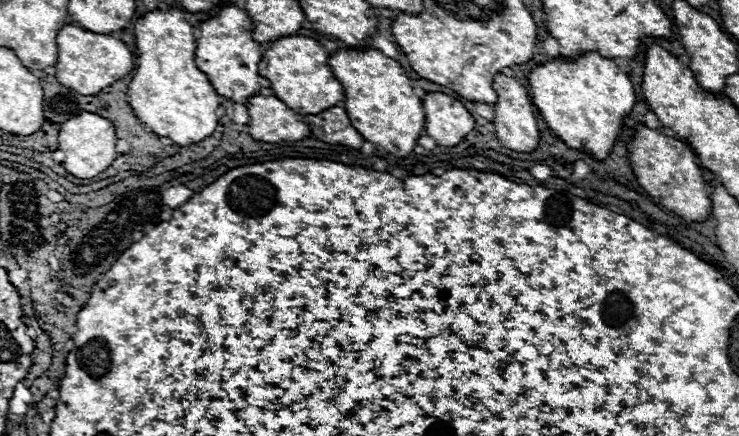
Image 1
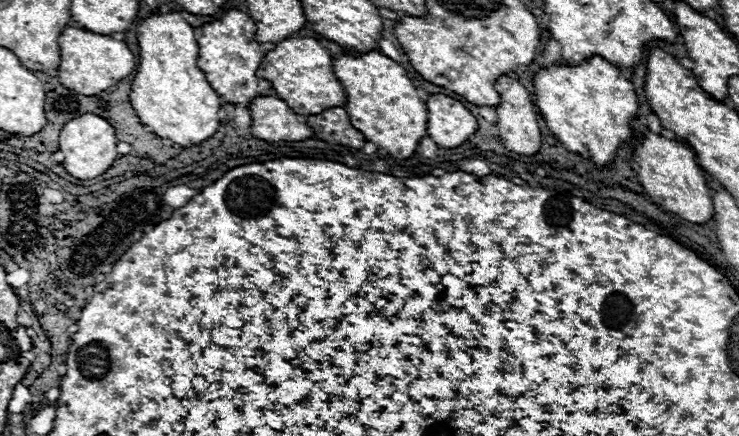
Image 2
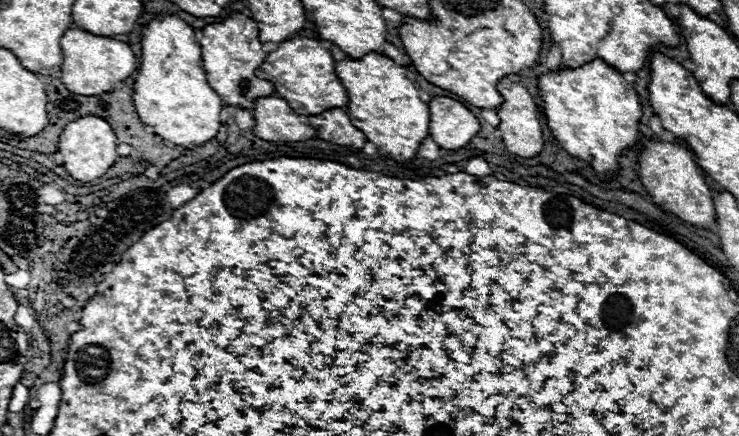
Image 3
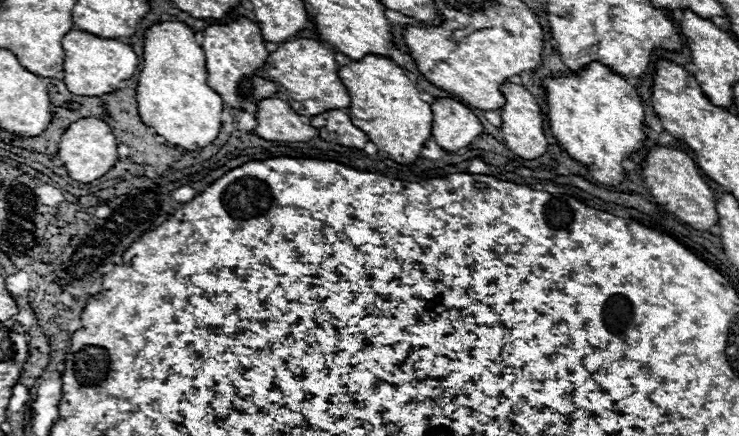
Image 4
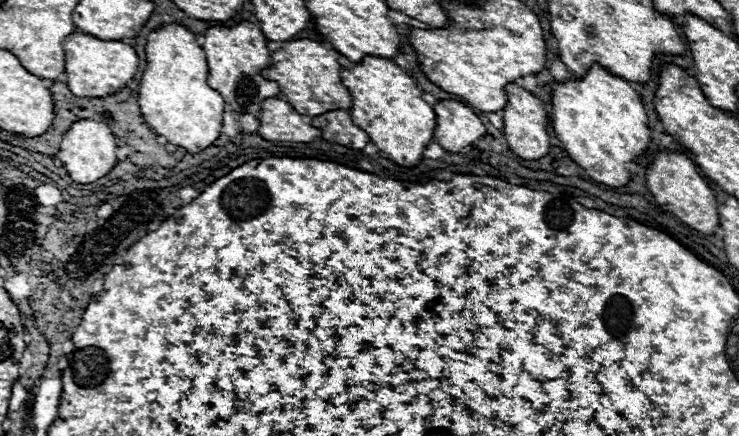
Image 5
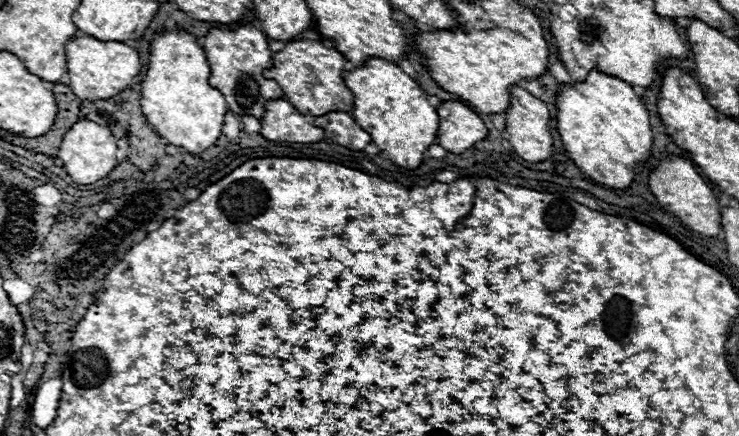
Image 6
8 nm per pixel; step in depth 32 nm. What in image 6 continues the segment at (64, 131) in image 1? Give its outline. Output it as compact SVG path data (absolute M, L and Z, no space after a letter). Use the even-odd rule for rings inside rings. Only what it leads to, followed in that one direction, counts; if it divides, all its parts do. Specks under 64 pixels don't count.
M80 120L64 134L58 158L64 162L68 176L76 184L94 184L102 178L106 178L118 166L116 150L118 150L116 138L112 136L112 132L106 126L100 126L90 120Z

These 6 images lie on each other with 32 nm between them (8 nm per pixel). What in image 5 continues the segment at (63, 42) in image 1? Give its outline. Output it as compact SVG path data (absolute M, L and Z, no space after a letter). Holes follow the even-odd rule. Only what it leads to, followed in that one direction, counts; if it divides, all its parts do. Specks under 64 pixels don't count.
M74 32L64 40L64 52L66 52L66 84L68 88L82 98L102 98L116 94L130 82L140 66L138 54L132 46L118 42L118 40L98 40L90 34L78 34Z

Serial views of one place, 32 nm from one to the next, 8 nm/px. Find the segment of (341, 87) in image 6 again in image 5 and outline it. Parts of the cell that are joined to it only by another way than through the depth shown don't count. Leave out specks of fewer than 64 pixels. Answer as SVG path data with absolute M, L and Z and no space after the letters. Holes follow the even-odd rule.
M304 38L286 42L284 48L272 52L270 66L262 70L262 76L278 82L284 100L290 102L298 114L318 116L318 112L328 112L330 108L352 108L352 96L342 84L340 70L342 66L338 64L338 52L334 48L324 48L320 42Z

